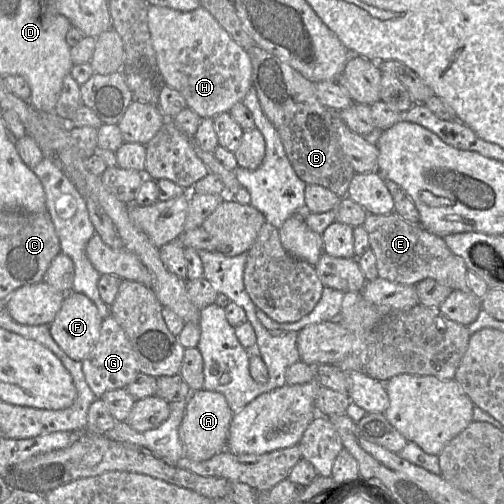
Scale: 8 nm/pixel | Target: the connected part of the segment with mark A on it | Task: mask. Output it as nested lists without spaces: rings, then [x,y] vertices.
[[[205,389],[192,392],[186,401],[186,410],[179,428],[185,456],[192,461],[201,462],[225,450],[233,415],[223,394]]]

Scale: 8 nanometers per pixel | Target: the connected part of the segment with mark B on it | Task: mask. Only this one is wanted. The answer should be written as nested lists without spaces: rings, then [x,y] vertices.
[[[257,44],[246,51],[251,60],[253,86],[256,89],[261,108],[278,131],[286,155],[299,178],[306,184],[321,185],[341,198],[345,197],[355,171],[340,147],[338,135],[333,126],[333,111],[319,101],[314,83],[289,64]]]

